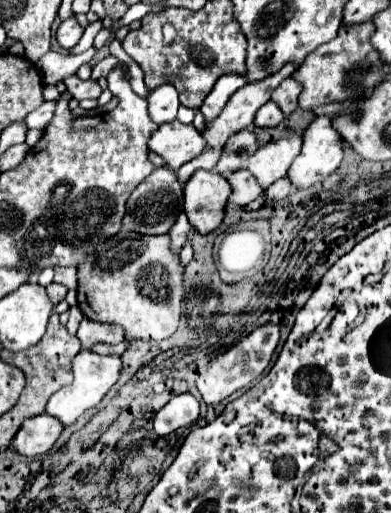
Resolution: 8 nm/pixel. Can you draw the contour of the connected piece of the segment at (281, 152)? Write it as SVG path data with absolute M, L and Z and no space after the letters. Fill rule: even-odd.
M290 135L268 145L262 145L250 159L246 169L260 181L262 189L272 185L274 181L286 177L290 163L296 159L302 147L300 135Z

